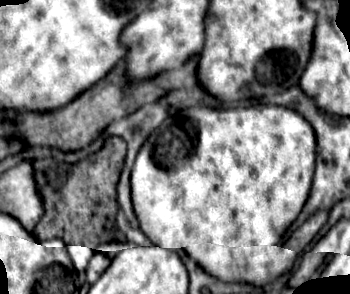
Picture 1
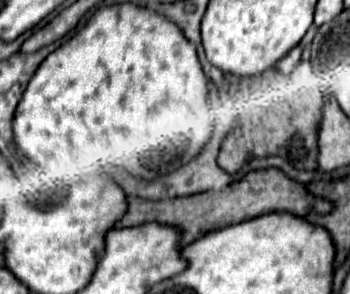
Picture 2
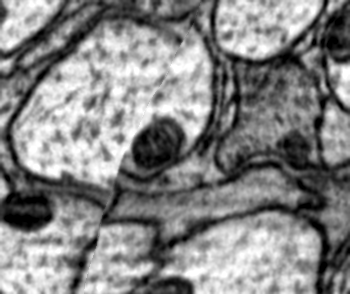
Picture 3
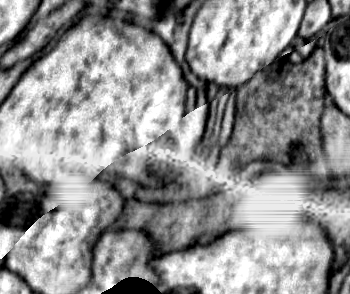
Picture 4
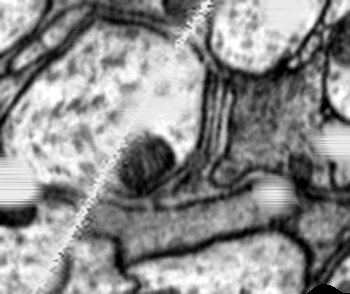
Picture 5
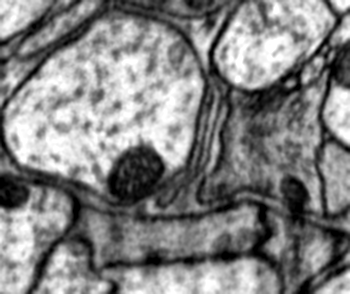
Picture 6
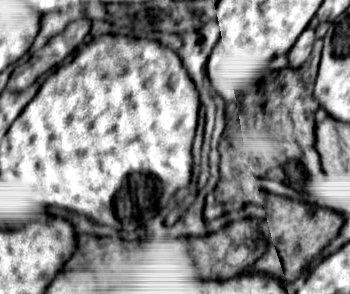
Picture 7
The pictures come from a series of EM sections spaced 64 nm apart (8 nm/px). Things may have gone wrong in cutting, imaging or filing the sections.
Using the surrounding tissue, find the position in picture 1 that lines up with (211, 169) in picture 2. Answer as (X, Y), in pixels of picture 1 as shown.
(128, 129)

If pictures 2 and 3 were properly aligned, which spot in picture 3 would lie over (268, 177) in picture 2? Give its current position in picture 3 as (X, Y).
(266, 168)

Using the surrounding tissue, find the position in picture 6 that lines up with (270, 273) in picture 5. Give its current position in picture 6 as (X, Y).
(253, 286)

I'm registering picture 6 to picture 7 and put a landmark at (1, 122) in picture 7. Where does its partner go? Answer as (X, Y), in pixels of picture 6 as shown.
(2, 92)

